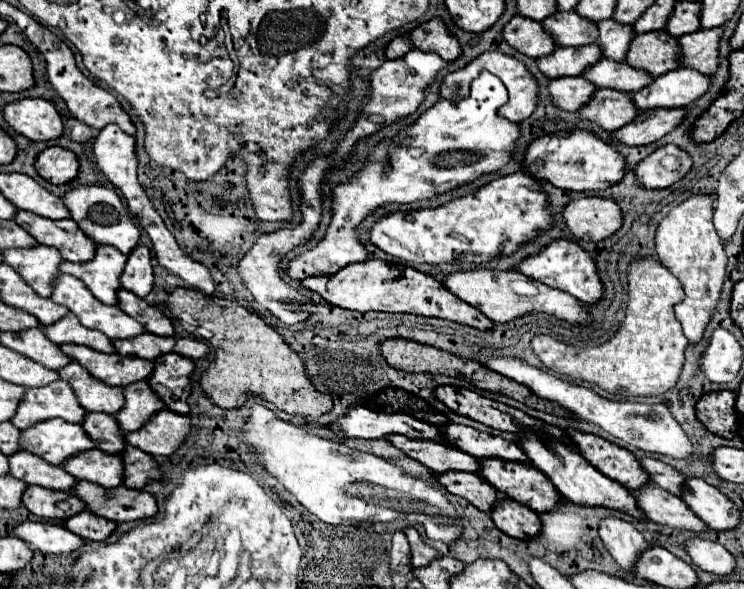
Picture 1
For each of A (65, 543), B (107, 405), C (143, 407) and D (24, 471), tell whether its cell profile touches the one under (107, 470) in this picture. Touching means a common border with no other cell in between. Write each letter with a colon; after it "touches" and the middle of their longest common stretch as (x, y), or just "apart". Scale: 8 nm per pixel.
A: apart
B: apart
C: apart
D: touches (68, 473)

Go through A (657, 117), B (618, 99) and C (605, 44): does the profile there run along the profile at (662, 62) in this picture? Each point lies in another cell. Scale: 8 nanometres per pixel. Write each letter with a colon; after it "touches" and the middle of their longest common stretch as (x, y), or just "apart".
A: apart
B: apart
C: touches (628, 47)

